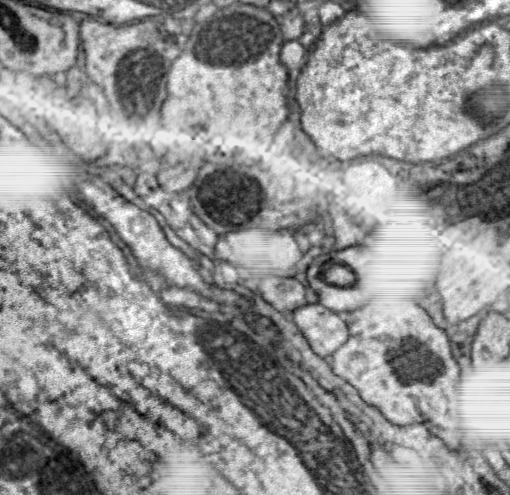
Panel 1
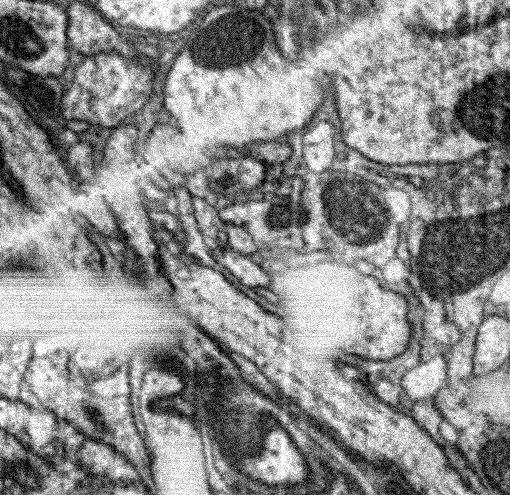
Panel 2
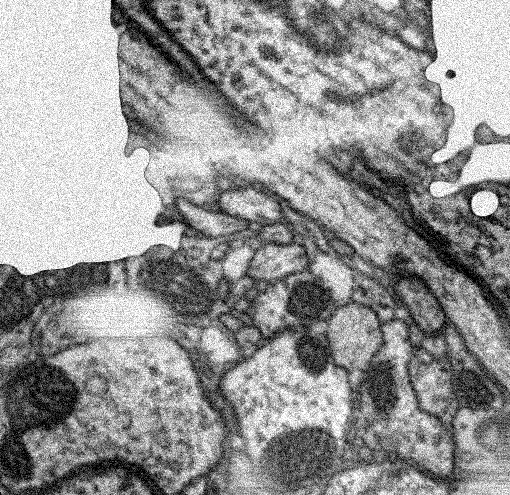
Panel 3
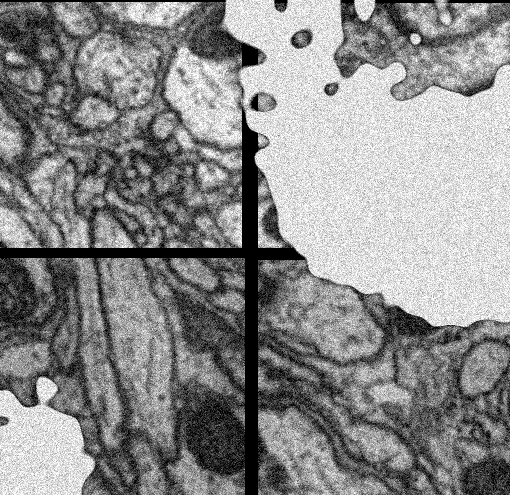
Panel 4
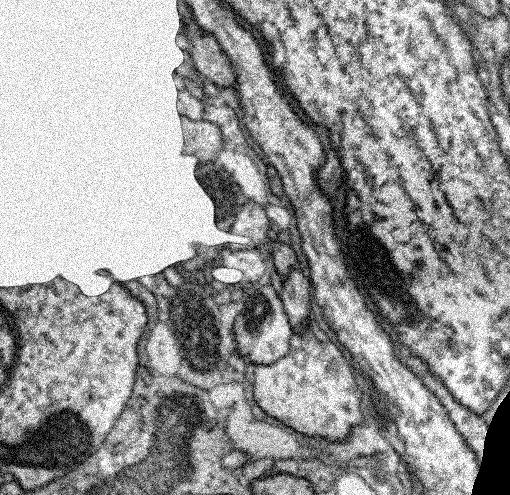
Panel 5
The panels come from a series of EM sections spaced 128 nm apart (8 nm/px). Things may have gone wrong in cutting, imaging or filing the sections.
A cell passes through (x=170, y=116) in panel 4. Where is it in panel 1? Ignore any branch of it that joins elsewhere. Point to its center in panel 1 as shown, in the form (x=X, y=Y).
(x=177, y=171)

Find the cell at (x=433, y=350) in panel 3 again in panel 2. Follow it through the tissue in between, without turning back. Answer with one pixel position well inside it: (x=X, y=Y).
(x=80, y=158)

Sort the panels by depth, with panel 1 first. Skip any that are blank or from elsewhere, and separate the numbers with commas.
1, 5, 3, 2, 4

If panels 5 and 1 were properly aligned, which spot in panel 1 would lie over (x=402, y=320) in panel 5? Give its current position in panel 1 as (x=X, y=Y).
(x=294, y=414)

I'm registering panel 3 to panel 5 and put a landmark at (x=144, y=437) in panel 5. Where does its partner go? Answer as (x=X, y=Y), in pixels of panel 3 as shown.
(x=57, y=318)

